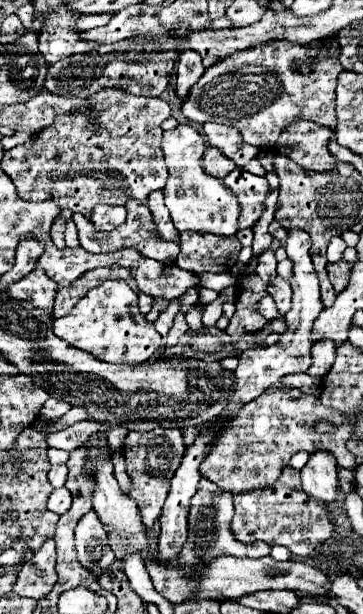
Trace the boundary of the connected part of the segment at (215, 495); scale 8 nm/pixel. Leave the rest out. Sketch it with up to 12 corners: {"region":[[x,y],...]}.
{"region":[[202,478],[192,498],[178,566],[218,556],[261,558],[263,541],[230,530],[232,494]]}

